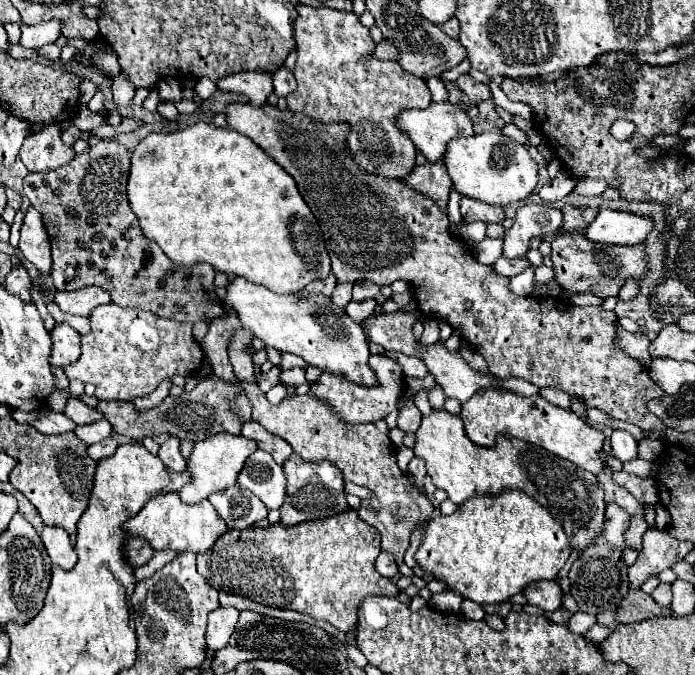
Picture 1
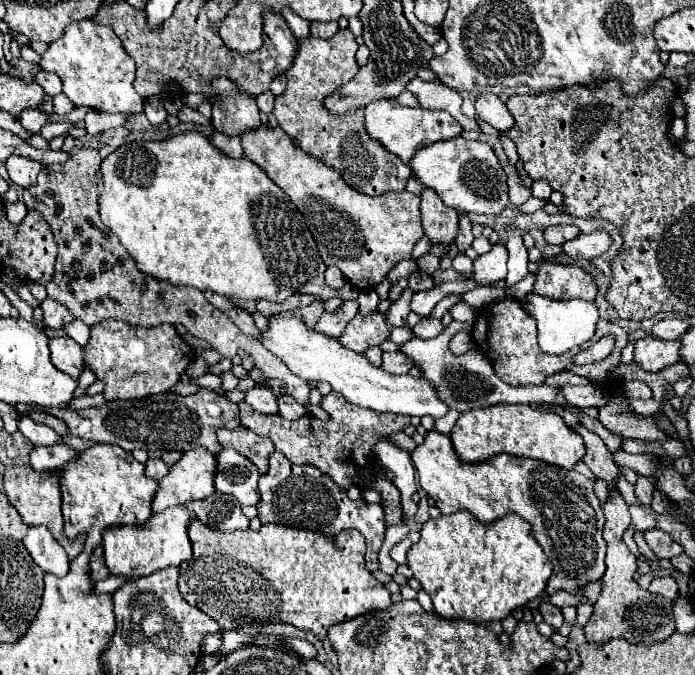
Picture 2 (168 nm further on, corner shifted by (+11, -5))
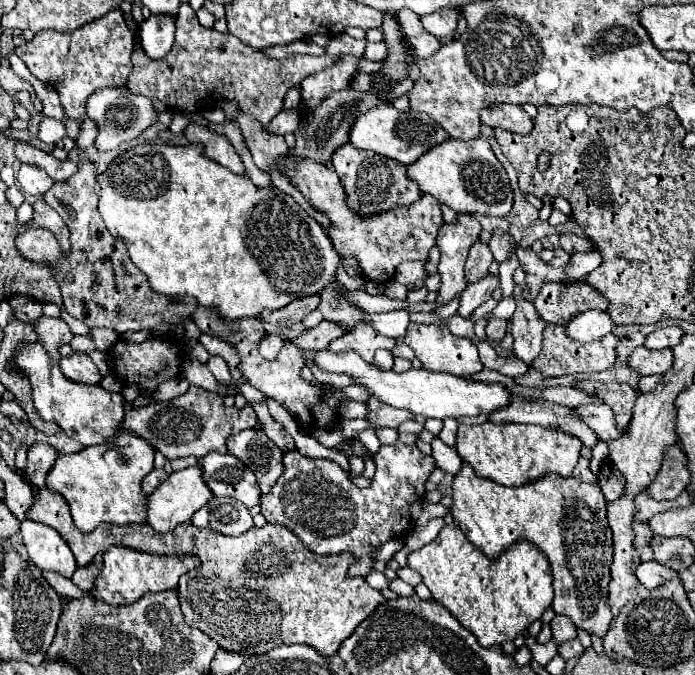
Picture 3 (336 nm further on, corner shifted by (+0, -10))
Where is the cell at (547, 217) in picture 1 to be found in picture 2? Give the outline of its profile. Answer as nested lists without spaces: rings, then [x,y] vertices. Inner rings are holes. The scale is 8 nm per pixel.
[[[493,245],[485,255],[479,255],[473,263],[475,281],[479,285],[489,285],[507,277],[507,249],[503,245]]]

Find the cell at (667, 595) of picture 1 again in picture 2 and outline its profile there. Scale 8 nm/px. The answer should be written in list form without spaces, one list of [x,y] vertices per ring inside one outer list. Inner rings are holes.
[[[655,577],[647,591],[653,595],[661,595],[665,599],[675,599],[677,597],[677,583],[671,577]]]

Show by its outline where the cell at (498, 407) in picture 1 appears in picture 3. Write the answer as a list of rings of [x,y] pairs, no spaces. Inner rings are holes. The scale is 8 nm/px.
[[[492,424],[460,426],[456,434],[456,450],[462,462],[470,464],[478,476],[490,478],[504,486],[520,486],[544,478],[546,474],[570,476],[578,458],[582,442],[566,432],[534,424]]]

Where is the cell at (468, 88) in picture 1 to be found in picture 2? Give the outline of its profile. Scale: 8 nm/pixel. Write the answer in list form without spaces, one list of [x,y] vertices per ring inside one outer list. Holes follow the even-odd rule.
[[[483,93],[475,99],[475,111],[477,119],[493,125],[497,131],[509,131],[513,127],[513,115],[505,107],[505,103],[493,95],[493,93]]]

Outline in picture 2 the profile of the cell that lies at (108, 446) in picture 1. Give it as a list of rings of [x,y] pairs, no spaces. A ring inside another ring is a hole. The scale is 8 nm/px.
[[[59,443],[53,447],[35,447],[31,455],[31,463],[35,471],[53,471],[53,469],[61,469],[69,461],[75,461],[77,457],[79,457],[77,449]]]

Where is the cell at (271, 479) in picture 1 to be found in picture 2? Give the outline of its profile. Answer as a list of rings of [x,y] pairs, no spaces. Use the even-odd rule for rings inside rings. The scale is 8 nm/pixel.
[[[221,449],[217,453],[219,467],[215,489],[219,493],[233,495],[241,505],[257,505],[259,503],[259,471],[257,467],[235,449]]]

